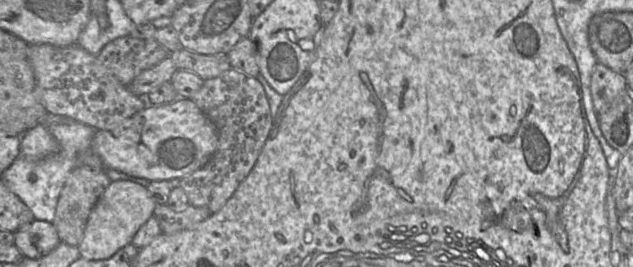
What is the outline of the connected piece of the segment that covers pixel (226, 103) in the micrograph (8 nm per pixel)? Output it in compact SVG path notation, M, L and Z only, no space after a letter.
M234 68L204 80L201 88L189 98L208 116L216 127L218 145L211 158L198 170L178 181L189 204L217 213L232 197L240 183L256 164L270 135L273 118L262 84Z

